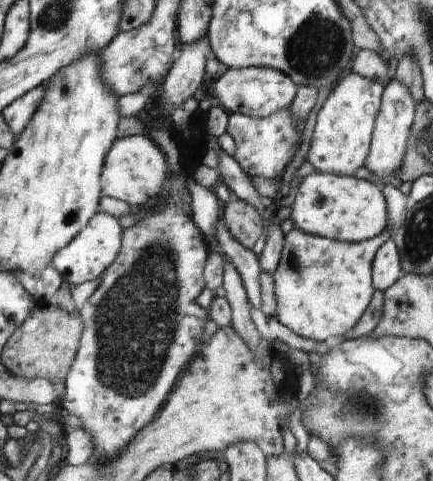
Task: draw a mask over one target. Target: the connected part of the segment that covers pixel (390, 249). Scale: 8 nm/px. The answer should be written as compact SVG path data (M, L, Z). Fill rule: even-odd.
M391 237L381 245L372 261L372 284L376 290L385 291L400 280L404 274L399 247Z

